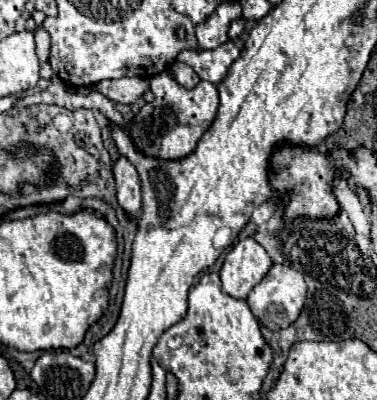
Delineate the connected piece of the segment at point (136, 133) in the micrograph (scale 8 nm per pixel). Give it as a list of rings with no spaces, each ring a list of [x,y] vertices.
[[[160,73],[150,79],[150,89],[154,93],[154,101],[146,103],[130,123],[130,139],[134,141],[136,149],[160,159],[184,157],[192,153],[204,129],[208,129],[208,125],[212,125],[216,117],[216,85],[198,83],[194,89],[184,89],[174,81],[174,77],[170,77],[168,73]]]

